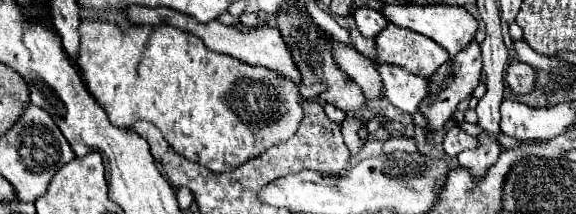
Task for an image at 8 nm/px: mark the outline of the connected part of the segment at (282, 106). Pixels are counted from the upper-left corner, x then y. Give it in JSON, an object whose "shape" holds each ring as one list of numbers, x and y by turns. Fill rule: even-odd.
{"shape":[[82,19,80,33,82,45,76,65,88,91,106,107,110,121,120,127,136,121,150,121,162,131,168,145,178,155,200,163,210,171,224,173,236,169,276,141,292,137,302,121,302,109,298,103,300,91,296,83,266,67,252,67,230,55,214,53,206,49,202,39,188,31,170,25,120,27,102,19]]}

